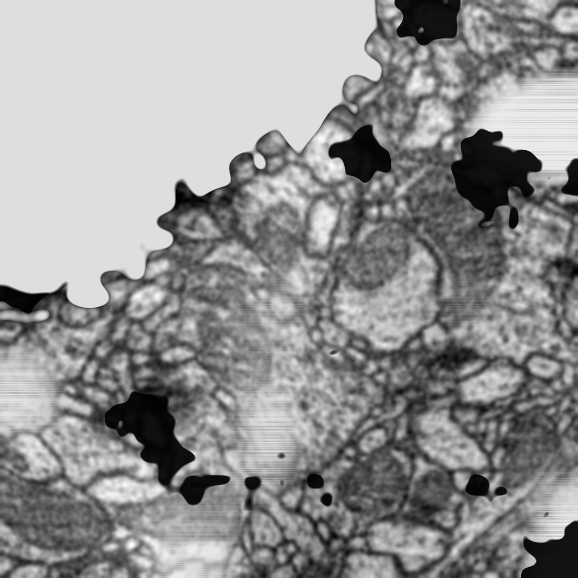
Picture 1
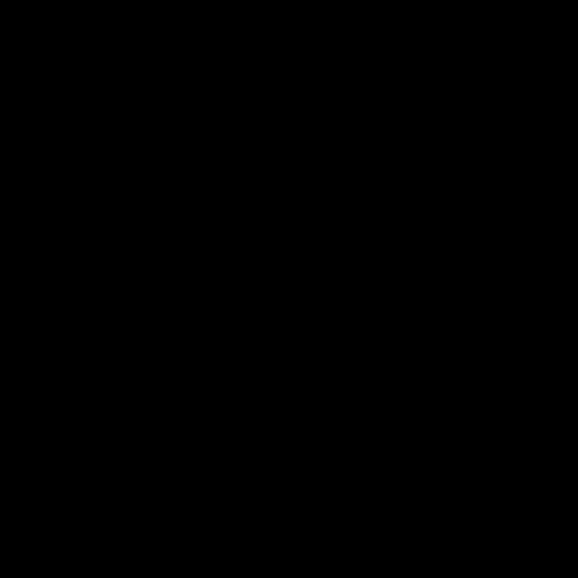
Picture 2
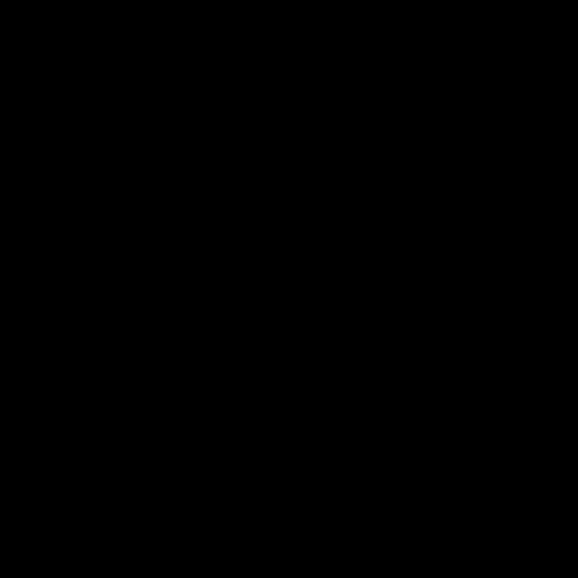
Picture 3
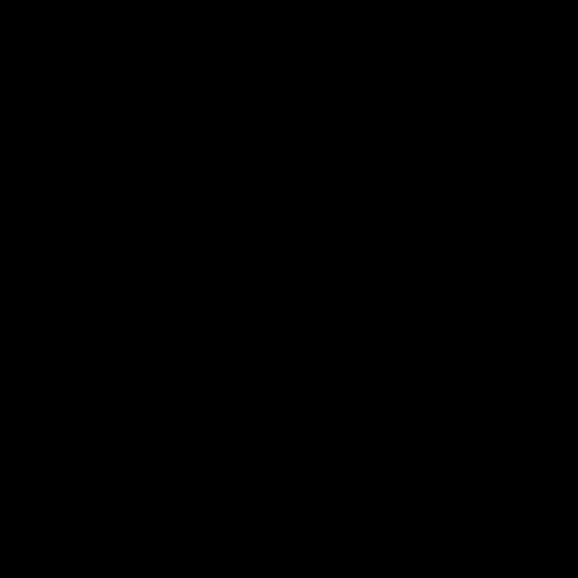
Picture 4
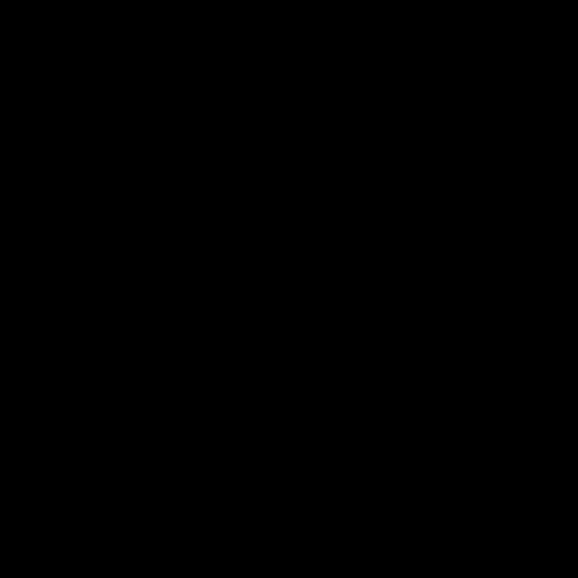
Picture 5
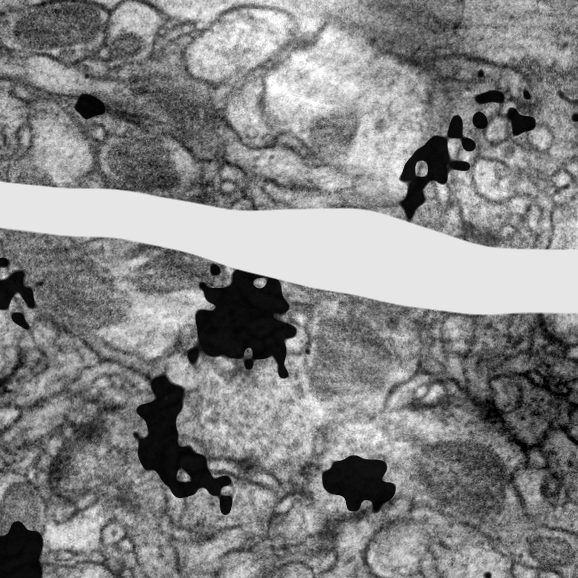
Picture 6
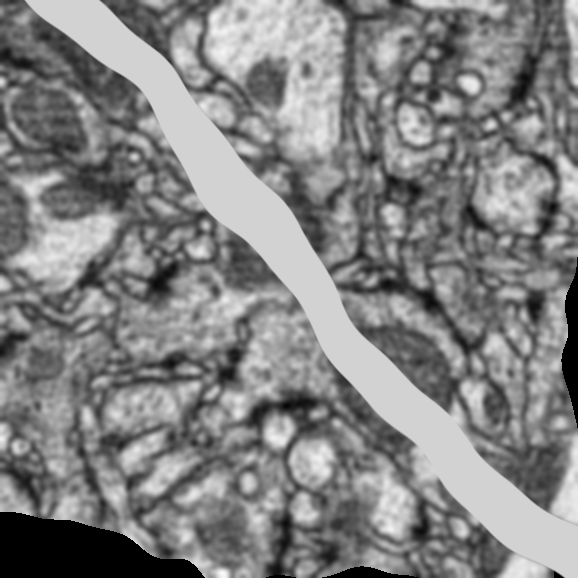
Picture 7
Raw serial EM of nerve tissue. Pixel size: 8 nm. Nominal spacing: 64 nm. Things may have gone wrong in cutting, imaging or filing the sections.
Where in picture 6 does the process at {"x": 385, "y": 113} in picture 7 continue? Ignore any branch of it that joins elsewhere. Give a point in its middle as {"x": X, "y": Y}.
{"x": 467, "y": 156}

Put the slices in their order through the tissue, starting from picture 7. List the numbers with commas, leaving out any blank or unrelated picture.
7, 6, 1

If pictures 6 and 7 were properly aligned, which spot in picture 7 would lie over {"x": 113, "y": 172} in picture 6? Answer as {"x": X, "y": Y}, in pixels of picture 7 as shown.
{"x": 19, "y": 129}

